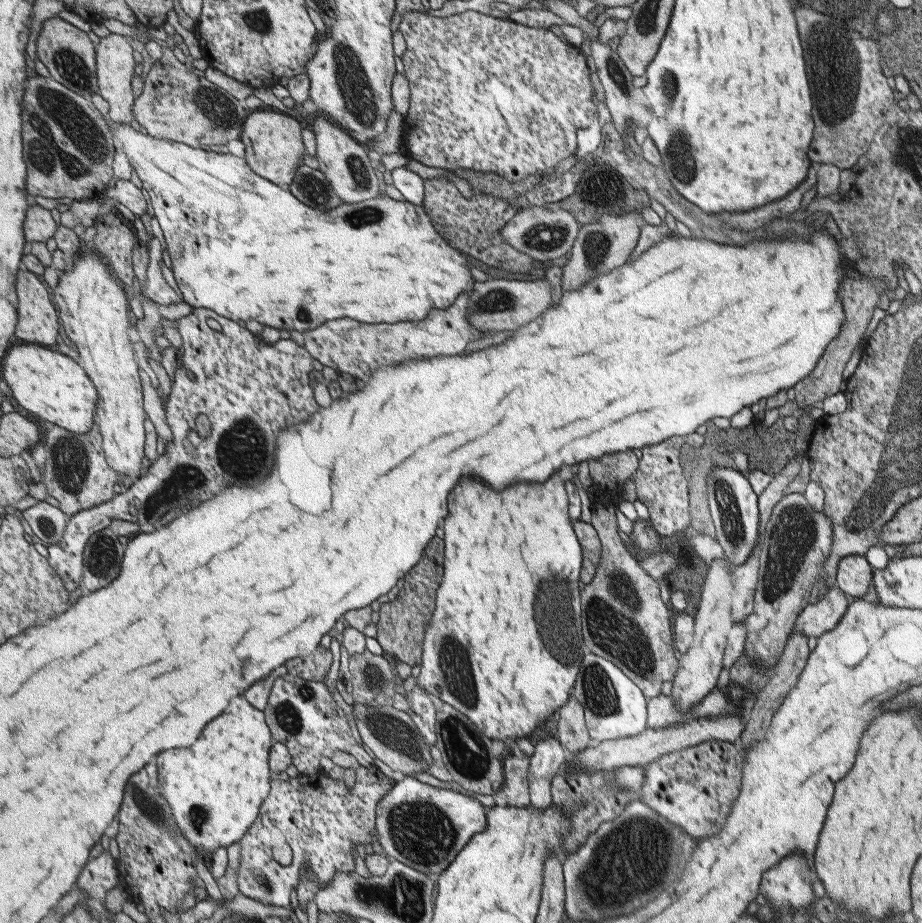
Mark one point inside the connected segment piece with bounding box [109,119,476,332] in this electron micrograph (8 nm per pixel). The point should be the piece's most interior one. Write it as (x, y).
(250, 250)

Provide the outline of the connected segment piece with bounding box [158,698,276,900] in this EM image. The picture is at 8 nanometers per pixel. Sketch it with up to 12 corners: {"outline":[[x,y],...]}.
{"outline":[[236,698],[196,746],[158,758],[164,796],[205,854],[241,842],[273,793],[266,711]]}

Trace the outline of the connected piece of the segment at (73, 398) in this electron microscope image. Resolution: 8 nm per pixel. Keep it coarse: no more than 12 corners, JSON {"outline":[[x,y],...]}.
{"outline":[[40,344],[8,354],[6,380],[30,412],[97,428],[101,393],[74,358]]}

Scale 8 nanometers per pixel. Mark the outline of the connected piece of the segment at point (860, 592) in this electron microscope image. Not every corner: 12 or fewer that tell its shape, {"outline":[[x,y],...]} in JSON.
{"outline":[[864,555],[842,558],[836,586],[865,598],[872,568]]}

